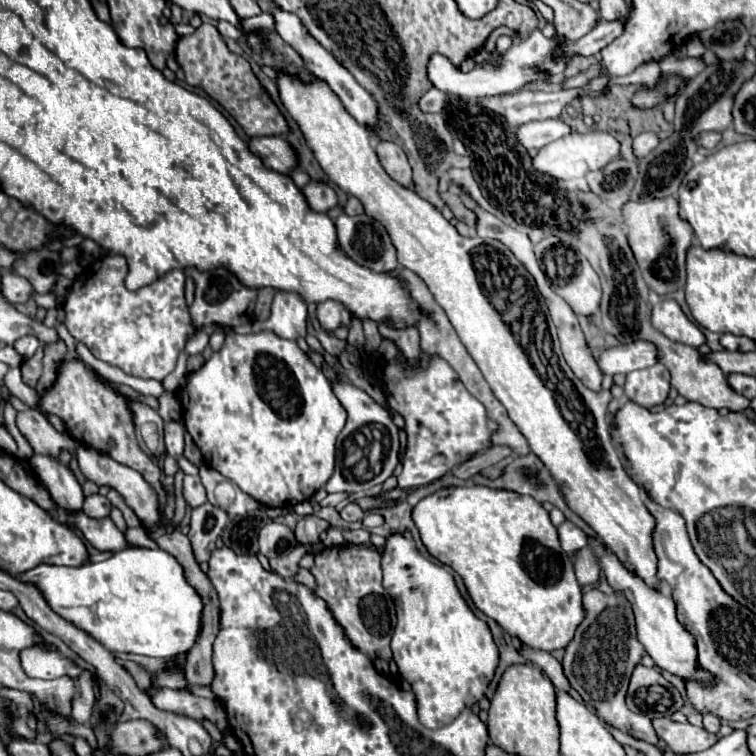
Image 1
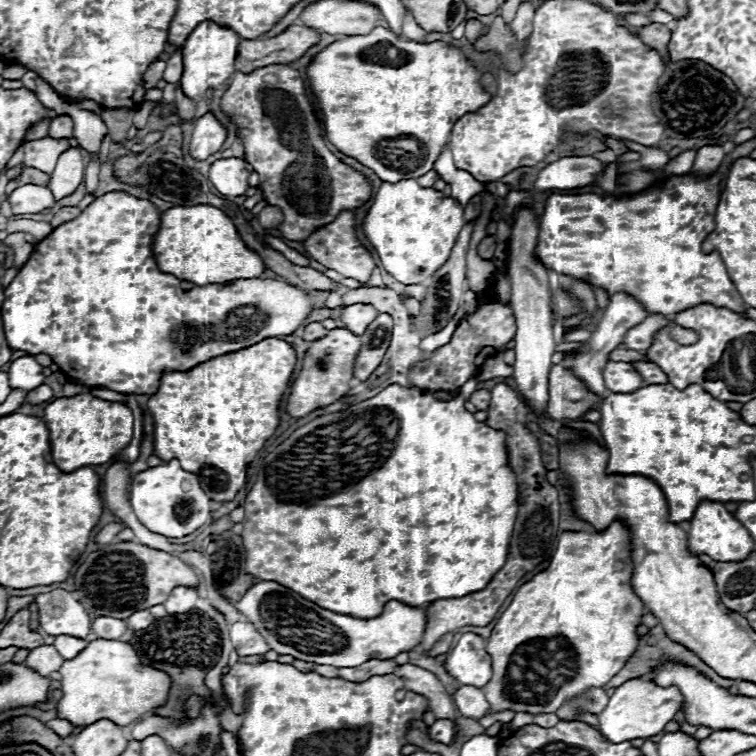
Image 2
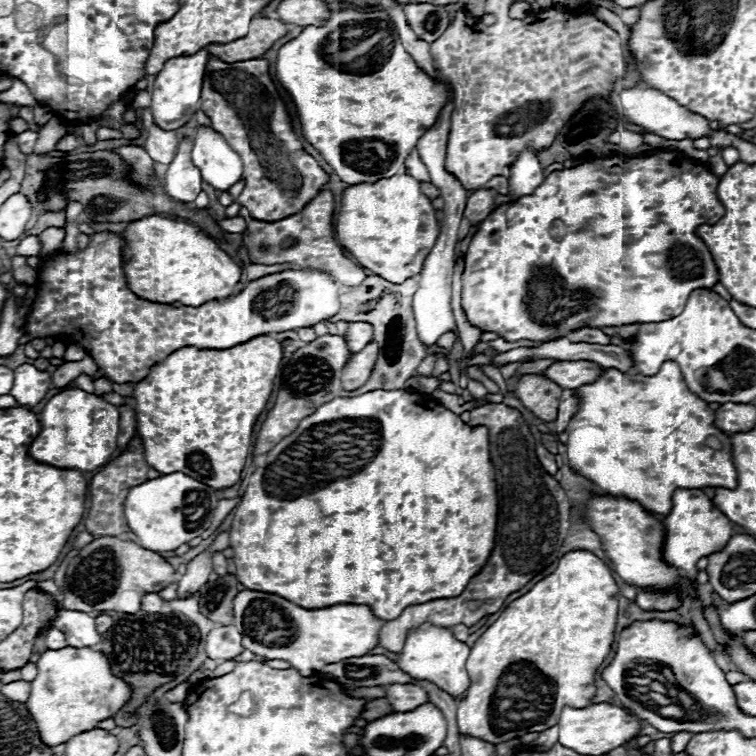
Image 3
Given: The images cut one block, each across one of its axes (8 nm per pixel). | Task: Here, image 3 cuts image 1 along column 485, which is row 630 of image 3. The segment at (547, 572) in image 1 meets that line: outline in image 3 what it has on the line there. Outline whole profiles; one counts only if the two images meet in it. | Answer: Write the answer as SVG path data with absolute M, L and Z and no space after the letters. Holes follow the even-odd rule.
M574 550L574 552L568 552L566 556L562 556L560 562L558 562L558 568L550 576L540 580L528 594L524 594L518 600L510 602L506 606L506 610L500 614L500 618L470 648L470 656L466 660L466 672L470 676L470 688L468 688L466 698L458 702L458 712L456 712L456 722L458 722L460 734L462 736L480 738L480 740L486 740L486 742L496 746L496 744L508 742L512 738L522 738L528 732L542 732L542 730L558 724L558 716L560 716L560 710L564 706L570 706L570 708L584 708L584 706L588 706L592 696L596 694L596 688L592 686L594 678L596 678L596 668L608 656L610 646L614 642L616 620L618 620L618 586L616 586L616 582L612 578L610 568L598 556L594 556L592 552L586 552L586 550Z

